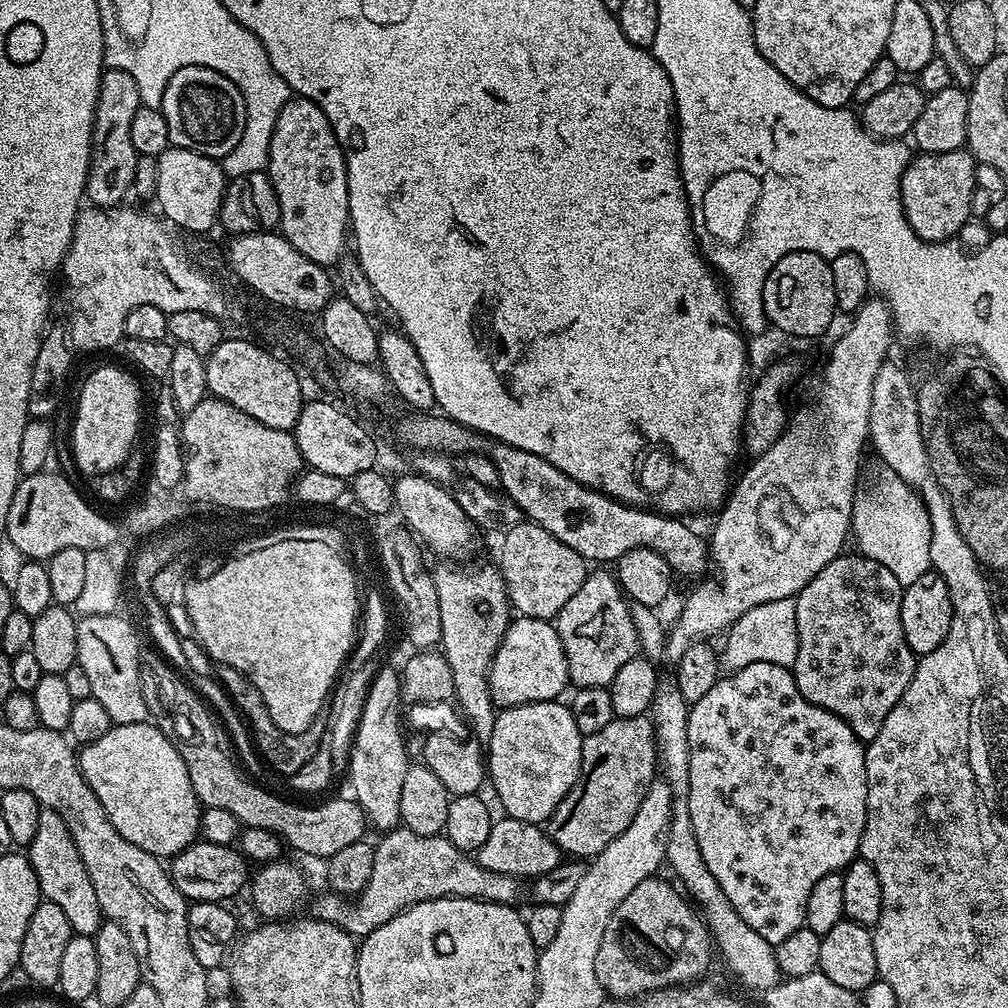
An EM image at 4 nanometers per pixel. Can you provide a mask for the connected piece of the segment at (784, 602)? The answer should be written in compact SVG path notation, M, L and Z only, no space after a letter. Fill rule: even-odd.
M782 598L774 602L766 602L762 606L754 606L746 614L742 614L742 618L734 621L732 627L727 629L723 640L724 652L722 648L718 659L729 673L750 666L754 662L770 662L774 666L792 669L798 658L795 599Z

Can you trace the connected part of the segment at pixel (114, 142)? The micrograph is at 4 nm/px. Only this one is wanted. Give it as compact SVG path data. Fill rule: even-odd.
M124 82L116 104L120 108L97 107L92 123L92 157L84 187L87 203L93 208L115 208L125 203L124 195L132 192L135 162L134 142L130 142L130 122L134 122L136 109L141 107L135 84Z

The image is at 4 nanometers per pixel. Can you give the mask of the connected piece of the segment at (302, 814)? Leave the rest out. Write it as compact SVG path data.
M180 736L180 744L184 744L182 762L186 762L190 786L204 808L230 810L230 814L234 814L236 821L243 827L272 832L279 836L287 847L289 844L294 851L301 852L304 856L327 858L338 854L338 850L343 850L345 846L350 846L350 842L365 839L364 812L355 800L328 800L325 804L314 805L313 808L291 804L290 801L251 784L227 751L208 752L208 748L200 748L200 744L188 744L188 740L192 740L192 736Z

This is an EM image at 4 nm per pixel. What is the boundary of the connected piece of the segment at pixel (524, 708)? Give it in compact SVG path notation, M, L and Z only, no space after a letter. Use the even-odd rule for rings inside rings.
M541 700L538 704L520 704L517 708L505 708L494 722L494 734L486 745L486 772L490 784L496 787L496 796L507 815L515 820L543 825L554 814L558 802L574 786L580 773L580 759L584 737L574 726L571 707L556 700Z

